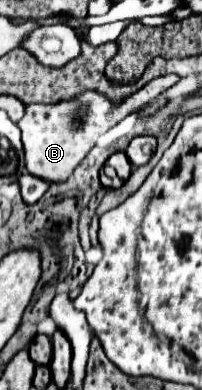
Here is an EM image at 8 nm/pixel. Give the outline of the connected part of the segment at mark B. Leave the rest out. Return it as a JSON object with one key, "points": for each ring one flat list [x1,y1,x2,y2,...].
{"points":[[163,75,147,85,143,85,139,91,127,95,119,103,107,99,107,95,99,91,83,91,75,99,65,99,59,103,33,103,27,105,23,119,17,123,23,133,23,147,25,147,25,167,31,175,41,177,51,183,65,181,73,169,81,163,81,159,89,153,89,149,95,145,101,133,115,127,125,115,139,111,147,101,157,97,161,91,169,89,179,81,177,75]]}

